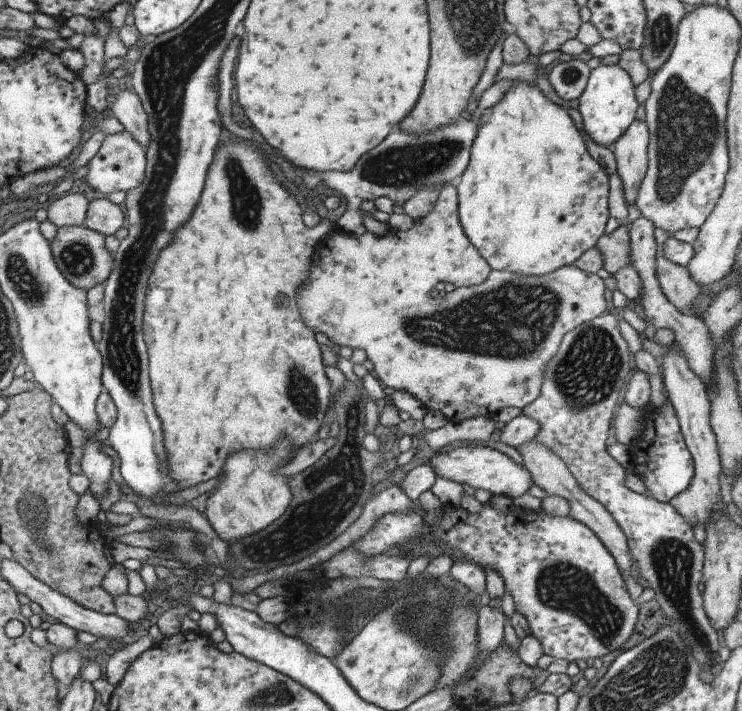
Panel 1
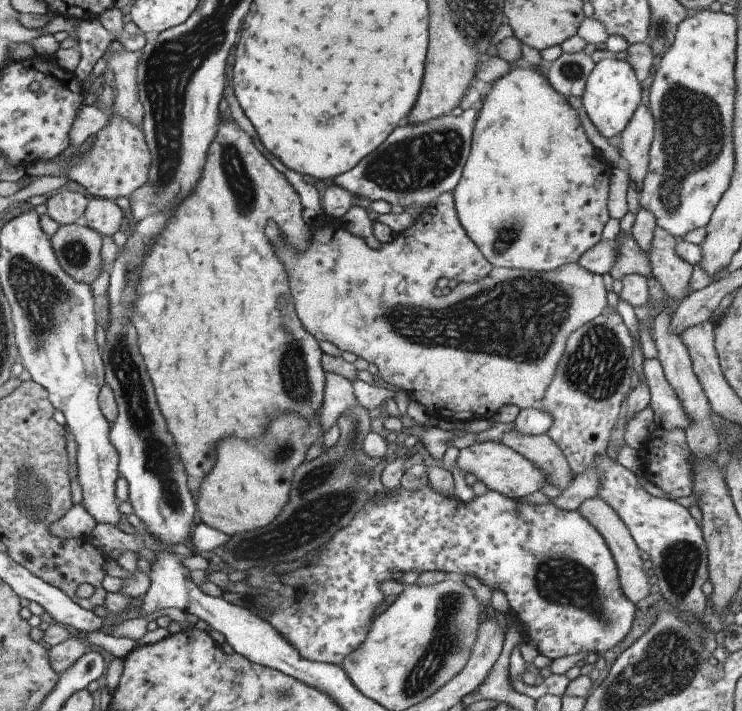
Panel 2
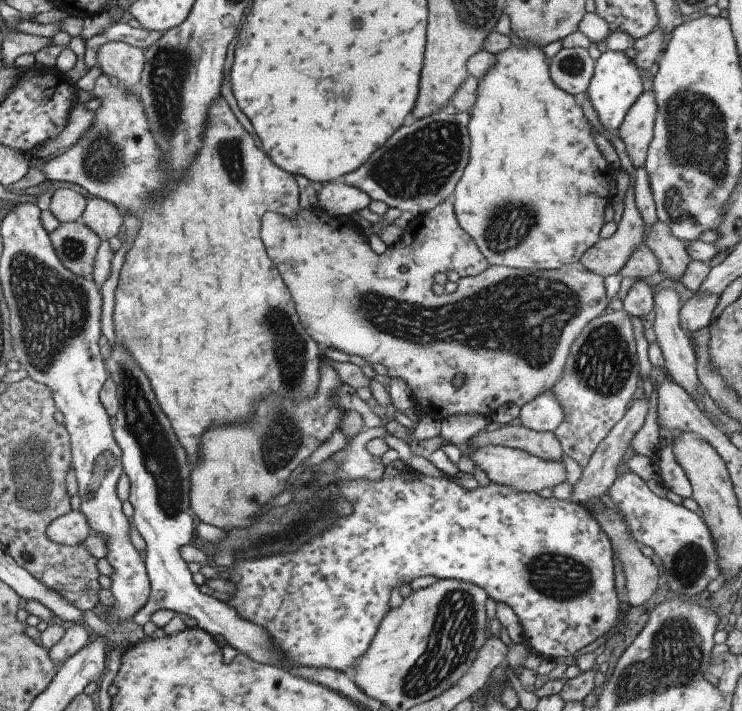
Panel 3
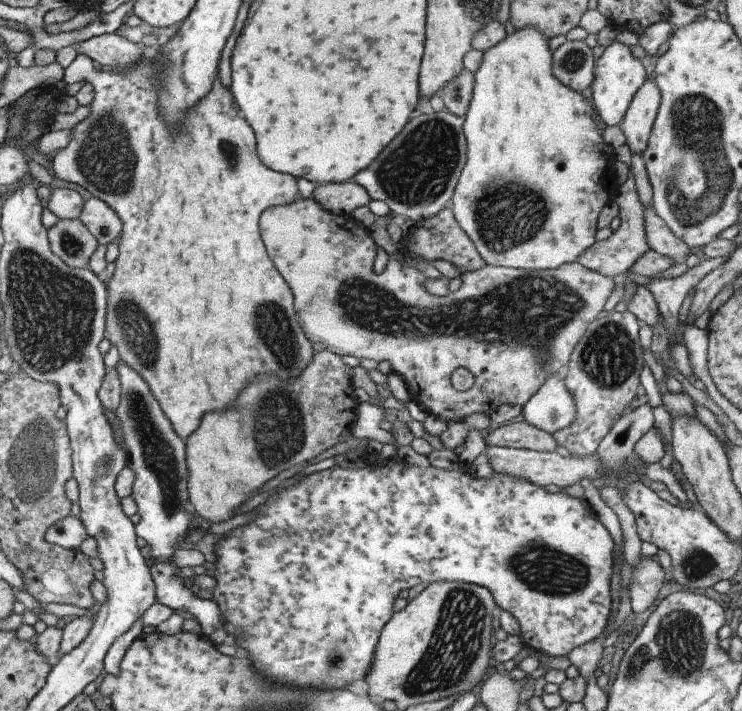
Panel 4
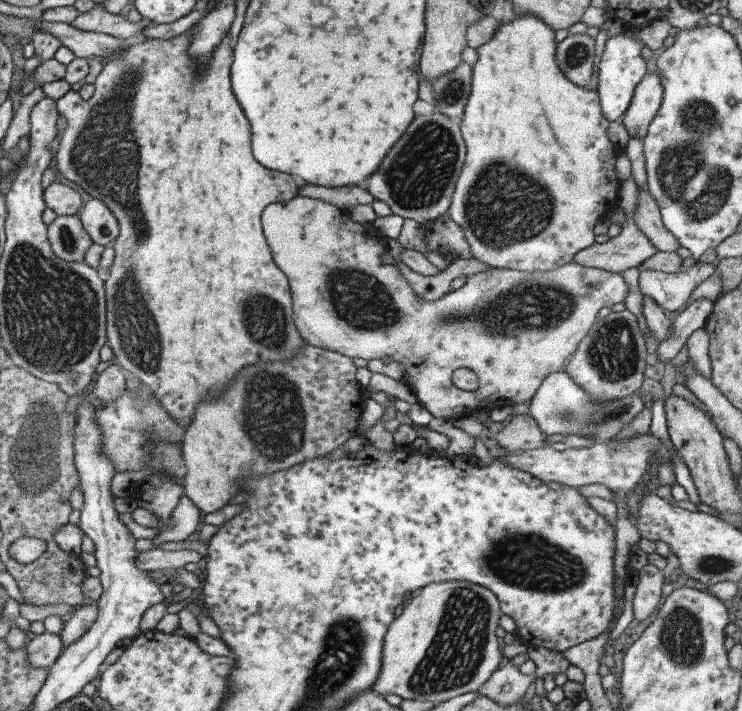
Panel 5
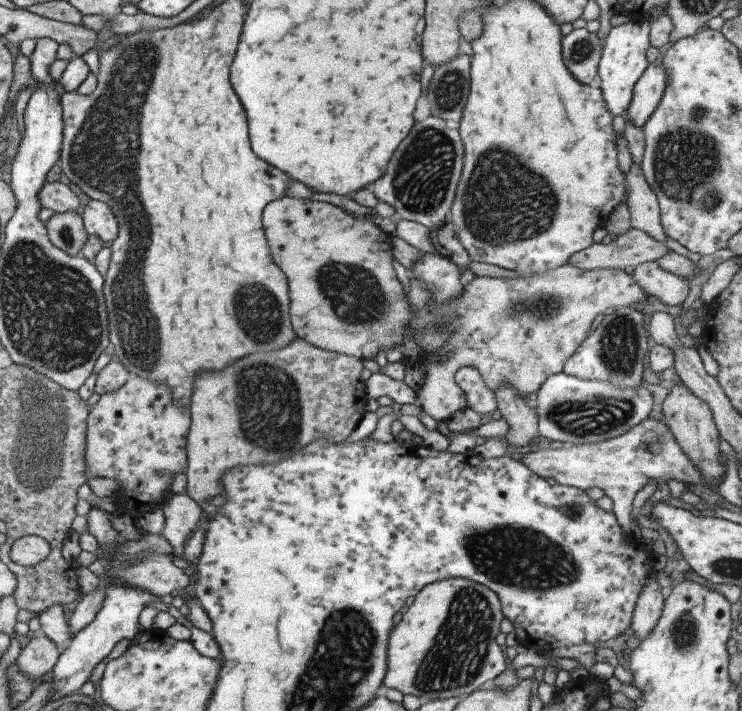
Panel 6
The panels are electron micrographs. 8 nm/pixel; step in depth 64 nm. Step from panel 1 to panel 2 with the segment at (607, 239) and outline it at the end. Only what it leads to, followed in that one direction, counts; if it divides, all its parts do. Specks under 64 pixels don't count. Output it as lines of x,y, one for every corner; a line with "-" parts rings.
617,233
614,240
616,241
616,257
608,270
611,278
620,280
622,276
631,273
645,278
651,276
652,267
647,255
638,247
629,233

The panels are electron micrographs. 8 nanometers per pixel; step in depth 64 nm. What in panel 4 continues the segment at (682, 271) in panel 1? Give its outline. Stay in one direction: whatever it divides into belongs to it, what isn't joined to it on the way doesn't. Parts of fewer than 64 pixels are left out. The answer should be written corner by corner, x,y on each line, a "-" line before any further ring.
646,207
641,224
644,226
647,246
661,256
668,258
672,264
681,264
687,260
690,248
677,238
669,227
654,213
652,207

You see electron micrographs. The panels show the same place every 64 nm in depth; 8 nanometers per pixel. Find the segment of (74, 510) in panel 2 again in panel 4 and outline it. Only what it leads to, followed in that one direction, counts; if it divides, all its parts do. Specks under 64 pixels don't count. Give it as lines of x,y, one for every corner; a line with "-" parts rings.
65,515
63,518
56,520
47,527
47,532
44,532
45,541
63,547
67,551
77,550
79,544
87,536
88,534
82,527
80,518
71,515

